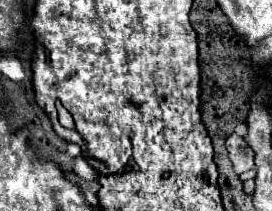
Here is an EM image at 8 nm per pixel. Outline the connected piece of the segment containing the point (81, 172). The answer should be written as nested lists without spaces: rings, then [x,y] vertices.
[[[76,156],[76,160],[74,160],[74,174],[78,174],[82,180],[88,182],[88,174],[90,174],[90,170],[96,170],[96,168],[92,168],[82,156]]]

